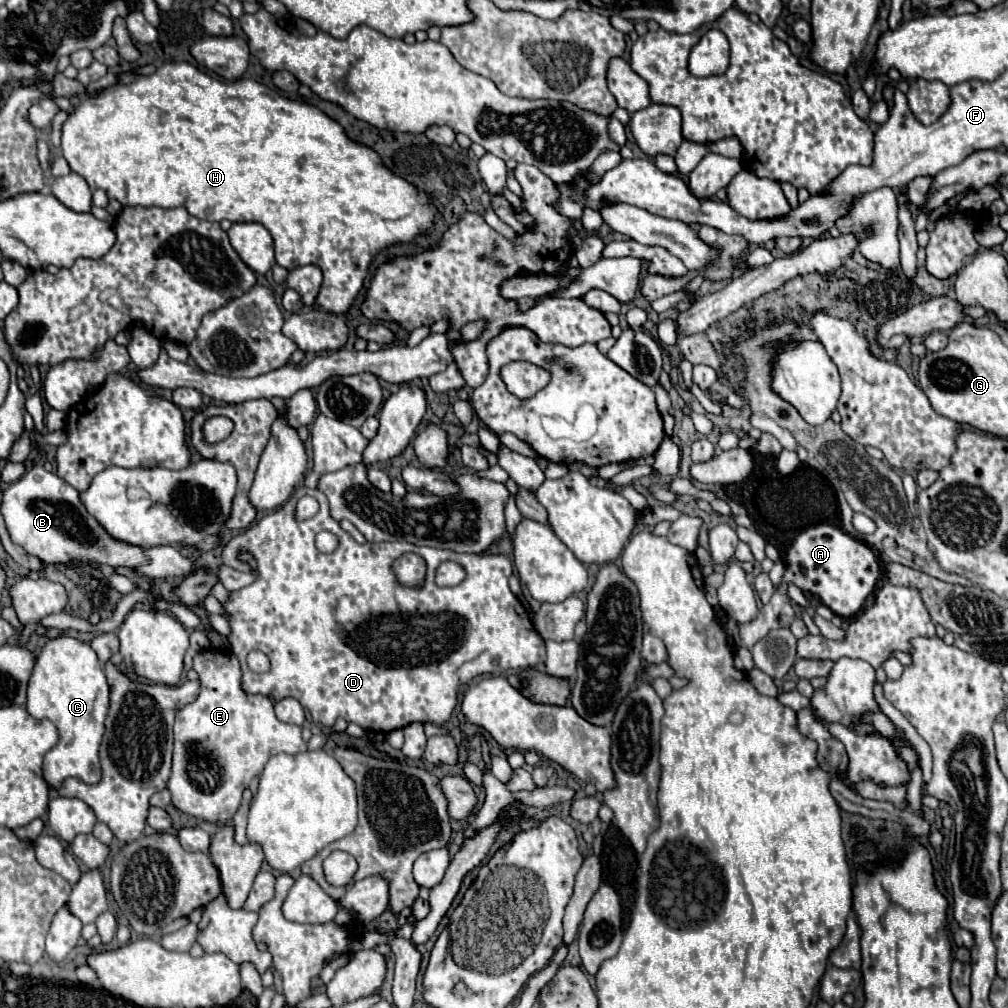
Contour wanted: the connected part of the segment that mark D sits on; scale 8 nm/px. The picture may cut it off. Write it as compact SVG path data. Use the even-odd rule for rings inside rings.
M298 487L296 493L276 511L264 515L256 525L248 527L246 533L240 533L236 537L232 537L224 551L222 551L222 563L238 569L238 571L252 571L256 575L256 581L240 591L230 591L228 595L228 601L222 603L224 607L224 615L226 615L226 621L230 625L230 635L228 635L228 643L232 645L232 653L238 657L240 665L242 665L242 689L246 693L258 693L258 695L266 695L274 701L280 701L284 697L294 697L302 703L304 709L310 711L314 723L322 723L326 727L332 727L336 723L338 717L346 719L348 723L356 723L360 725L364 731L370 731L370 733L390 733L394 729L404 729L406 725L418 721L418 723L434 723L434 725L442 725L444 721L448 721L448 717L452 715L452 709L456 707L456 697L458 697L458 687L468 683L472 677L478 677L480 673L486 675L502 675L506 673L508 669L526 669L526 667L534 667L538 663L544 663L546 659L546 647L544 647L544 639L538 635L538 631L534 629L526 609L522 607L522 603L518 601L518 597L510 591L508 587L508 577L512 575L512 559L504 553L484 553L484 555L462 555L462 553L454 553L454 551L446 551L446 549L432 549L432 547L416 547L412 543L356 543L352 539L350 533L346 533L338 521L334 521L330 517L330 511L328 511L328 499L324 493L320 493L318 489L308 489L308 487ZM304 495L312 495L318 499L320 503L320 511L310 517L310 519L304 519L304 521L298 521L294 517L294 511L296 511L296 503L300 497ZM324 529L334 529L334 533L338 535L340 539L340 545L338 549L332 553L332 555L324 555L320 553L316 547L314 547L314 537L318 531L324 531ZM240 549L248 549L254 557L256 557L256 569L252 571L252 567L248 565L242 565L238 559L236 559L236 553ZM406 551L412 551L416 555L420 555L424 561L426 561L426 587L404 587L398 583L396 575L394 575L394 569L392 569L392 563ZM442 561L458 561L468 577L458 585L458 587L438 587L434 583L434 571L436 567L442 563ZM362 623L376 623L376 629L370 629L370 631L364 631L362 637L358 635L358 627ZM252 649L260 649L262 653L268 655L270 659L270 671L268 673L252 673L246 665L246 655L252 651Z

